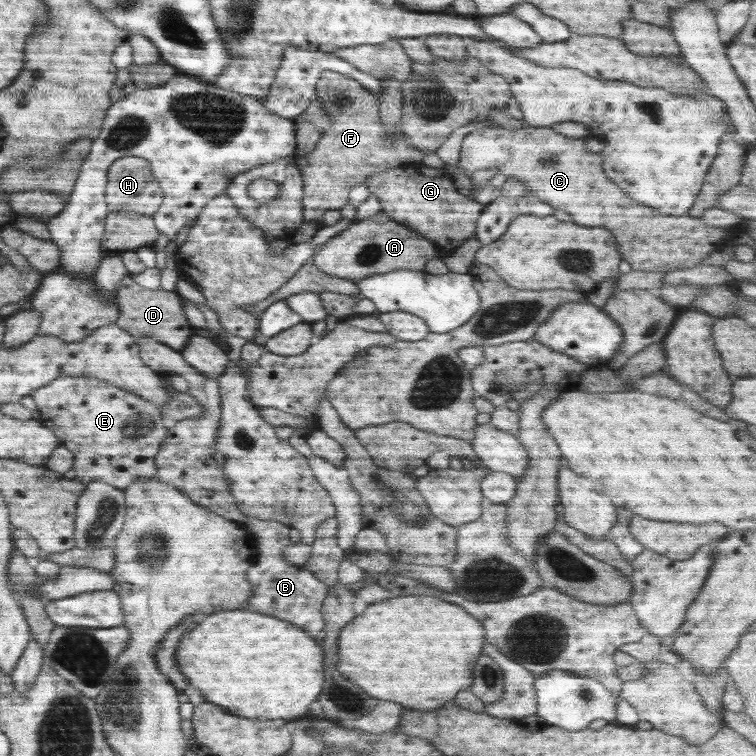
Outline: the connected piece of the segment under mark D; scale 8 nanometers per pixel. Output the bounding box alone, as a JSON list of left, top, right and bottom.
[115,274,194,350]

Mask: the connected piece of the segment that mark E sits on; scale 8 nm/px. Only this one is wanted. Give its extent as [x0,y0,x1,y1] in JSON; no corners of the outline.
[30,374,168,491]

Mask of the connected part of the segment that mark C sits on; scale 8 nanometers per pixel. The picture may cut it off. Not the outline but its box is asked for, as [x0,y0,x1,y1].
[458,126,745,271]

